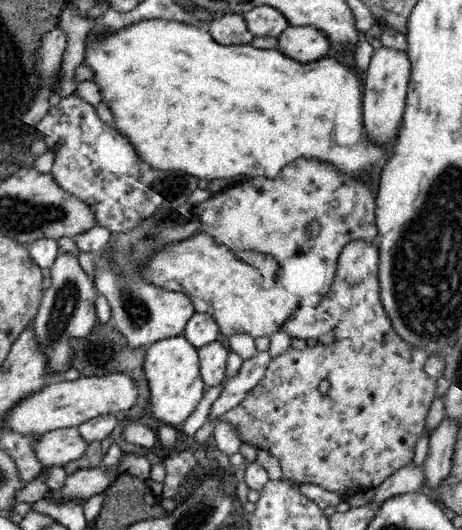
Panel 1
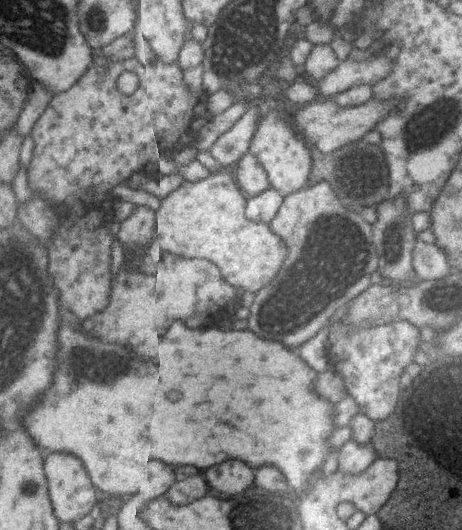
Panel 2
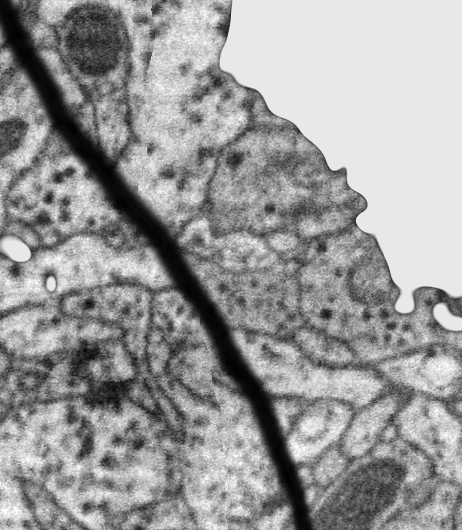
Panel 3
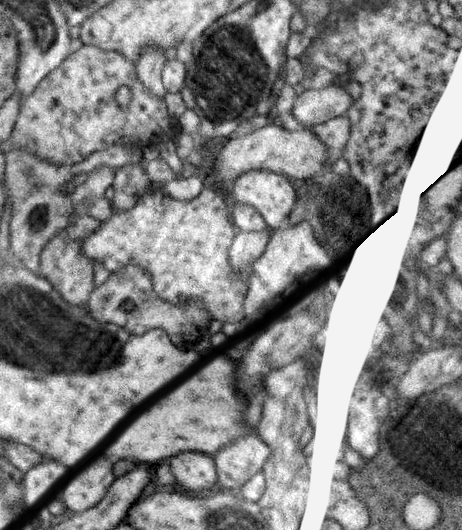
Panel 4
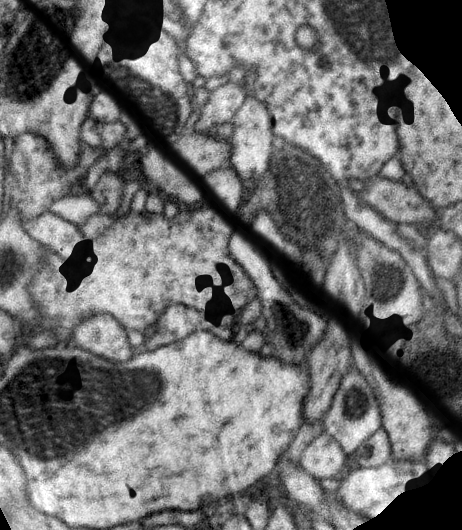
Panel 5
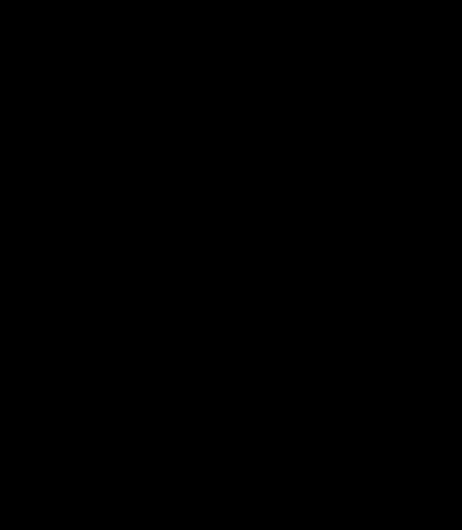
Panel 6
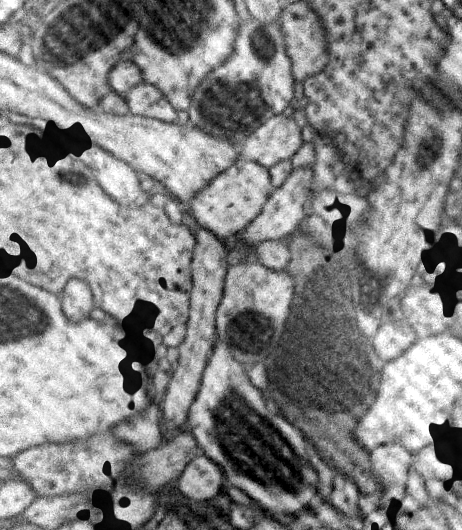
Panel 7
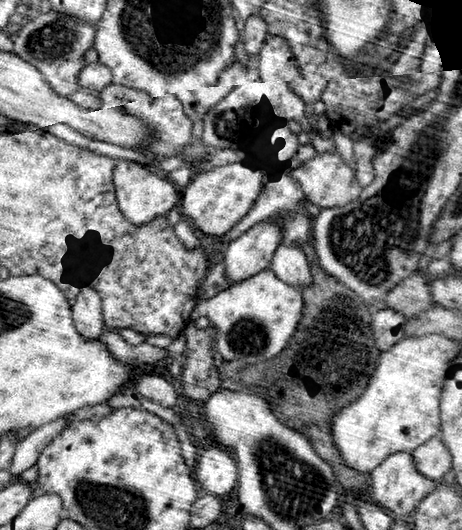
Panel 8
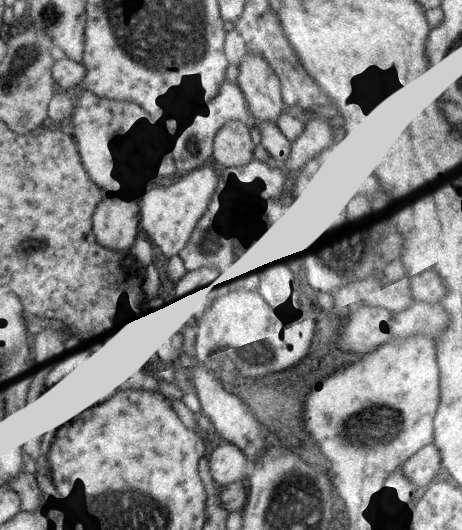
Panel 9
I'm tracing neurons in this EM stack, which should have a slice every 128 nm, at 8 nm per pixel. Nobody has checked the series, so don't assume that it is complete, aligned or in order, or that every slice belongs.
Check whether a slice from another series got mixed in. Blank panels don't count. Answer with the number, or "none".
3

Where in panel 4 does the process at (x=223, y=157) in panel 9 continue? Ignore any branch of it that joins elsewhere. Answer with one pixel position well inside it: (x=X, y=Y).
(x=332, y=101)

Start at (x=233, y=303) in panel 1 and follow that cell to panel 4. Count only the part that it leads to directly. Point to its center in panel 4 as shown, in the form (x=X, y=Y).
(x=184, y=244)

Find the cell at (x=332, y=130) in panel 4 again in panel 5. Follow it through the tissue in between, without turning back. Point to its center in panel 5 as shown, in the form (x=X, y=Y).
(x=253, y=138)

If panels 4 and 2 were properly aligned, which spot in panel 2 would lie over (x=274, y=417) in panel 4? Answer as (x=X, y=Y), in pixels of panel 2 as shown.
(x=301, y=412)

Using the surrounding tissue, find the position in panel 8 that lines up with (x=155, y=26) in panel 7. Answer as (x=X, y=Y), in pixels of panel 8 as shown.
(x=143, y=28)

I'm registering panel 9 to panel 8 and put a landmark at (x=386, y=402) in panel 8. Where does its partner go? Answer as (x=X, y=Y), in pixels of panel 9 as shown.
(x=395, y=406)

